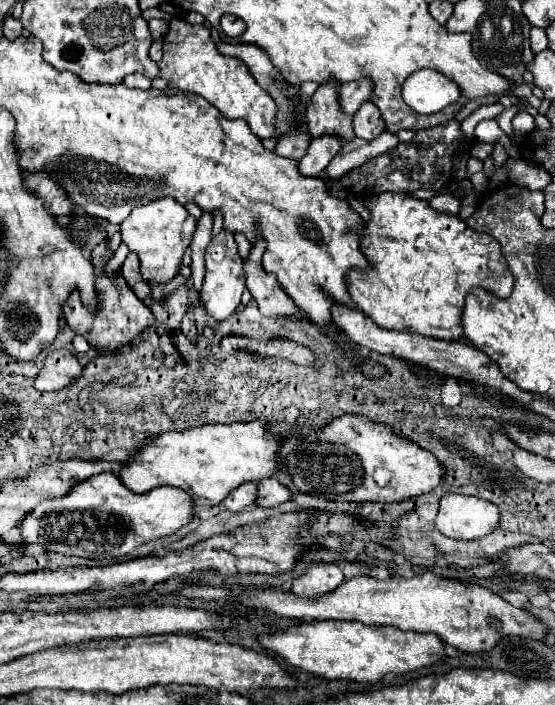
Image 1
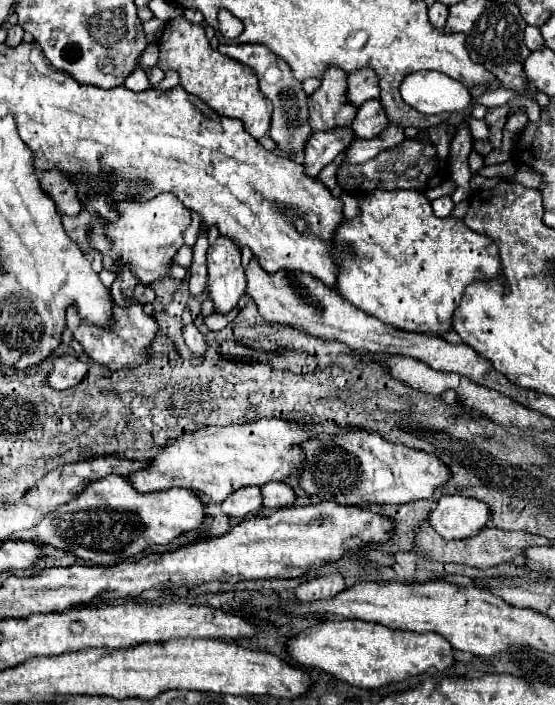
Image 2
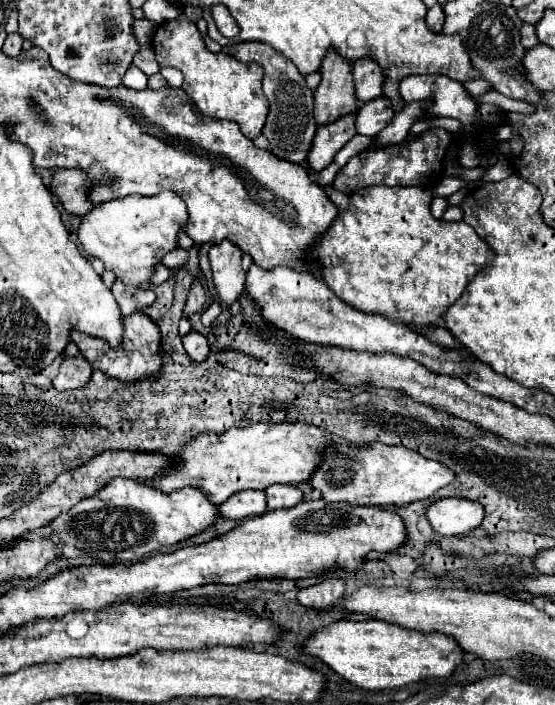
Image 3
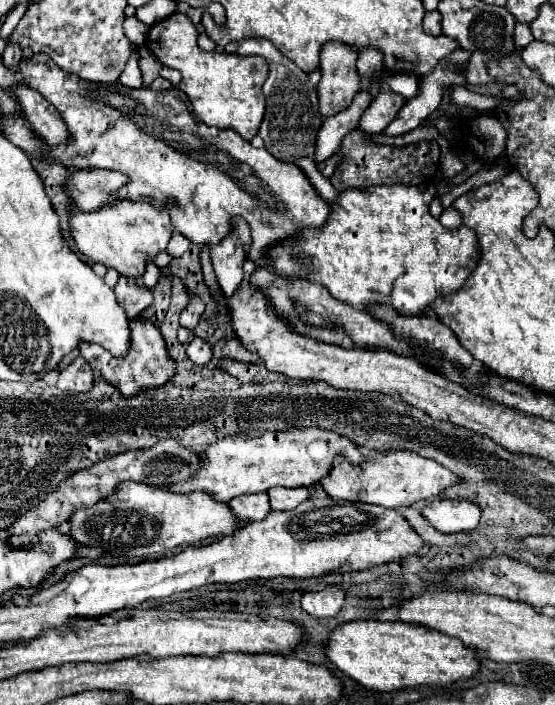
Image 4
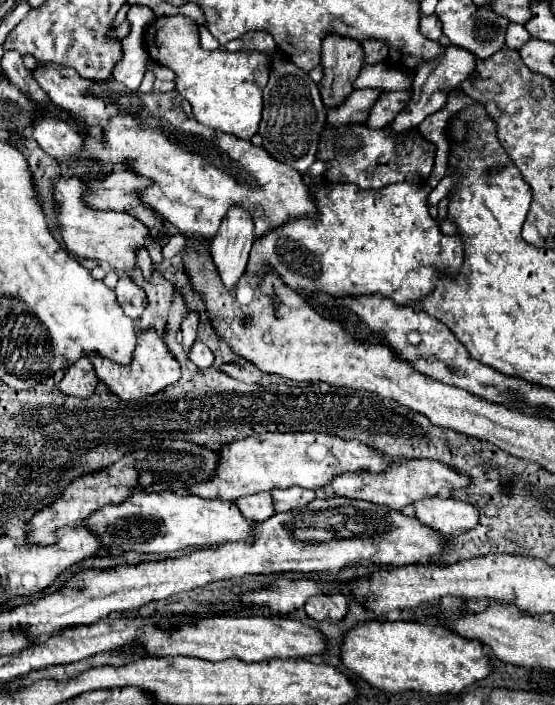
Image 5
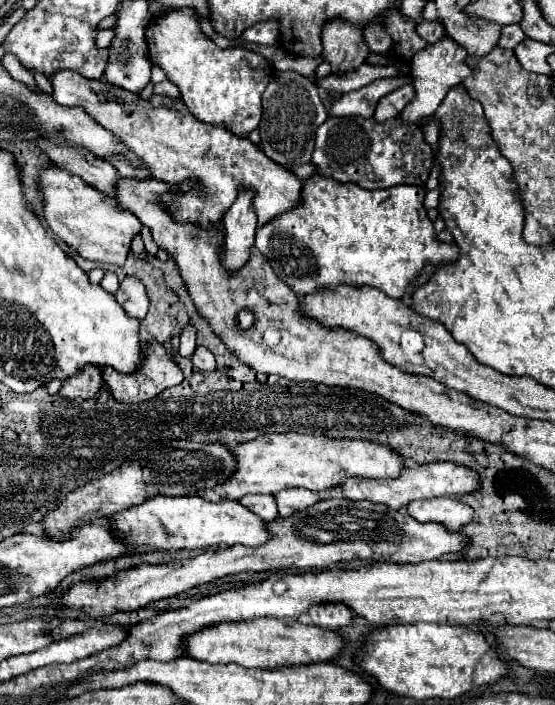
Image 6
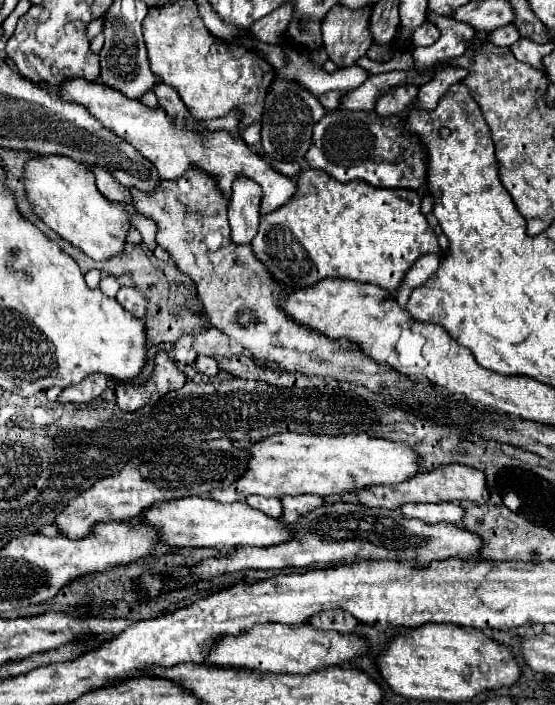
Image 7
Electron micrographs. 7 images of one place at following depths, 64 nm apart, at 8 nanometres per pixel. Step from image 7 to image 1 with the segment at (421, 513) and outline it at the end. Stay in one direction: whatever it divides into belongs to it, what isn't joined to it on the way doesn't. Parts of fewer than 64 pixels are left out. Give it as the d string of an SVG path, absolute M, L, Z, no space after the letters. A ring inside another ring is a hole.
M446 494L440 500L440 510L434 520L436 528L456 540L476 540L498 526L500 512L496 504L474 496Z

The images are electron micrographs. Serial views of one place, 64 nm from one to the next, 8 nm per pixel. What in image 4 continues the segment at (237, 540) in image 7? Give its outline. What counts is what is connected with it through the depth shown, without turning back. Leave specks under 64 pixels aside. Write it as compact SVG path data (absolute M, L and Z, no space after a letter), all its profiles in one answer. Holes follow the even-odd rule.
M122 482L120 488L106 500L94 504L92 508L82 508L74 512L72 520L68 522L70 534L84 546L96 546L106 550L114 558L124 558L126 562L134 558L158 558L178 546L196 544L202 540L220 540L224 536L232 536L240 528L240 518L230 510L228 504L220 504L212 500L206 492L192 492L192 494L176 494L166 488L152 488L146 484L136 482Z

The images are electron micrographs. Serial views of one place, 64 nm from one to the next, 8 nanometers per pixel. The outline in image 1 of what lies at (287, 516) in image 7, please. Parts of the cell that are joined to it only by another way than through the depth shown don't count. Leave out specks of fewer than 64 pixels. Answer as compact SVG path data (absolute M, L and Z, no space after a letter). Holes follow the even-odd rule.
M268 478L258 484L258 500L256 500L258 506L274 508L282 502L288 502L290 498L292 498L292 492L284 484L280 484L276 478Z

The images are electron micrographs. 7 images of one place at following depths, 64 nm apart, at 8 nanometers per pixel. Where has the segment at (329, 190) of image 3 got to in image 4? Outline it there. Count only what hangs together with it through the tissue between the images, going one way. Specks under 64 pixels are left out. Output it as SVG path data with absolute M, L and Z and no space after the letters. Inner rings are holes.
M240 40L236 54L240 56L248 56L248 54L258 54L264 56L268 66L270 66L270 76L264 84L264 96L266 96L266 112L264 112L264 120L260 124L260 136L264 140L264 148L278 160L282 162L290 162L296 164L312 182L312 186L316 188L316 192L328 200L334 202L336 200L336 190L330 184L328 178L324 178L320 174L320 170L316 168L316 160L314 160L314 150L316 150L316 136L318 130L322 126L322 116L318 110L318 94L316 94L316 86L310 86L308 74L302 72L292 60L288 60L286 56L282 56L282 52L270 42L270 40Z

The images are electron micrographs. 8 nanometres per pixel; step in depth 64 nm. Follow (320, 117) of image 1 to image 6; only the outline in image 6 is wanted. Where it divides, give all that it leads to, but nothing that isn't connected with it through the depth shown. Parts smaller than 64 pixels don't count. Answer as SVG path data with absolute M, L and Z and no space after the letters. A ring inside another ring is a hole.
M340 16L328 20L322 28L324 60L330 62L334 74L342 74L358 68L368 58L368 46L364 44L362 30Z

